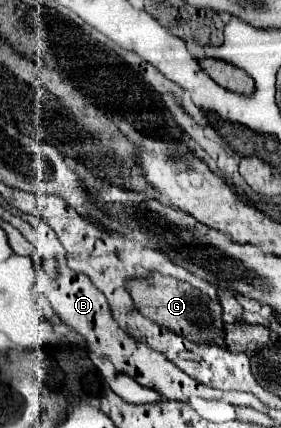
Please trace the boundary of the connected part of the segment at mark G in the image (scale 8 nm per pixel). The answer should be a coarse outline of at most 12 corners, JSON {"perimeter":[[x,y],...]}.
{"perimeter":[[128,280],[134,306],[192,342],[222,336],[220,302],[188,282]]}

